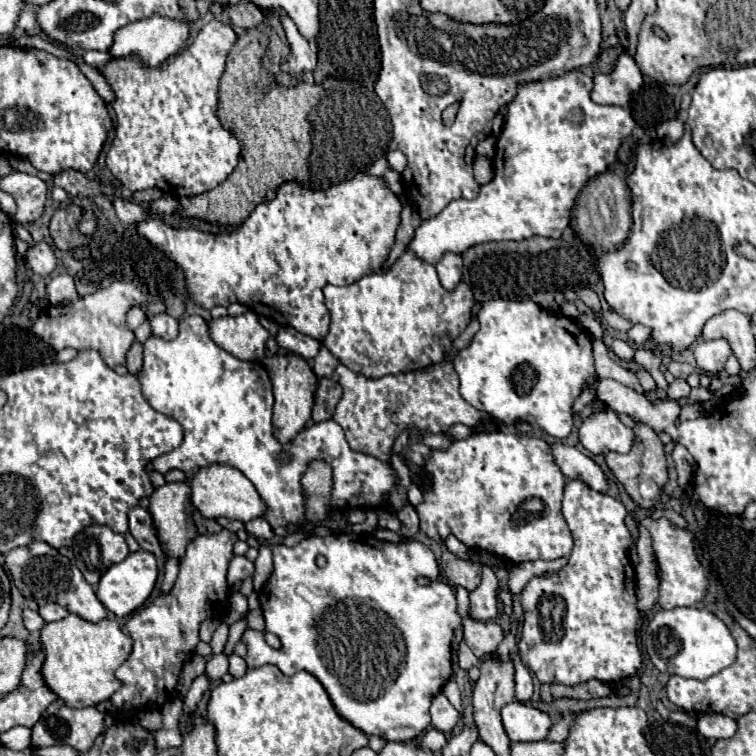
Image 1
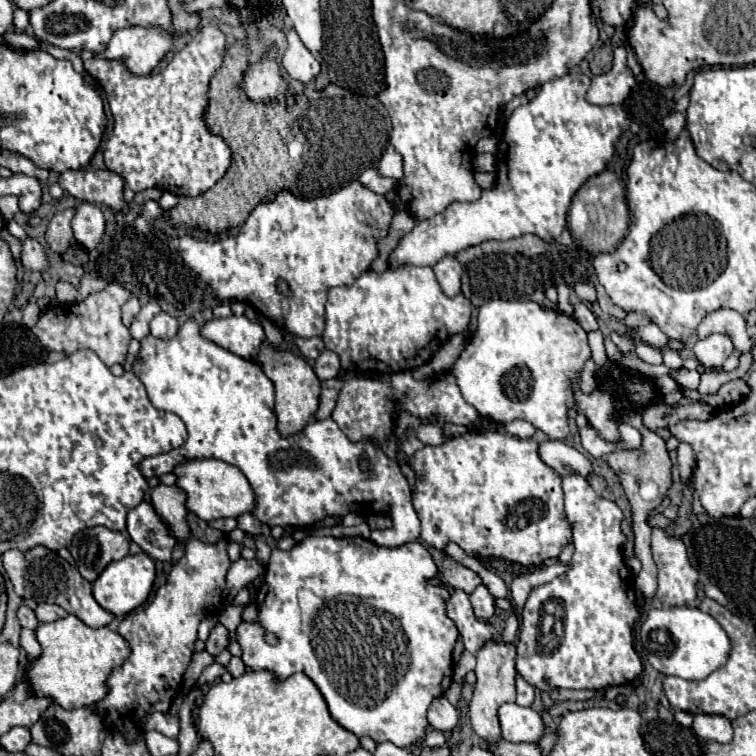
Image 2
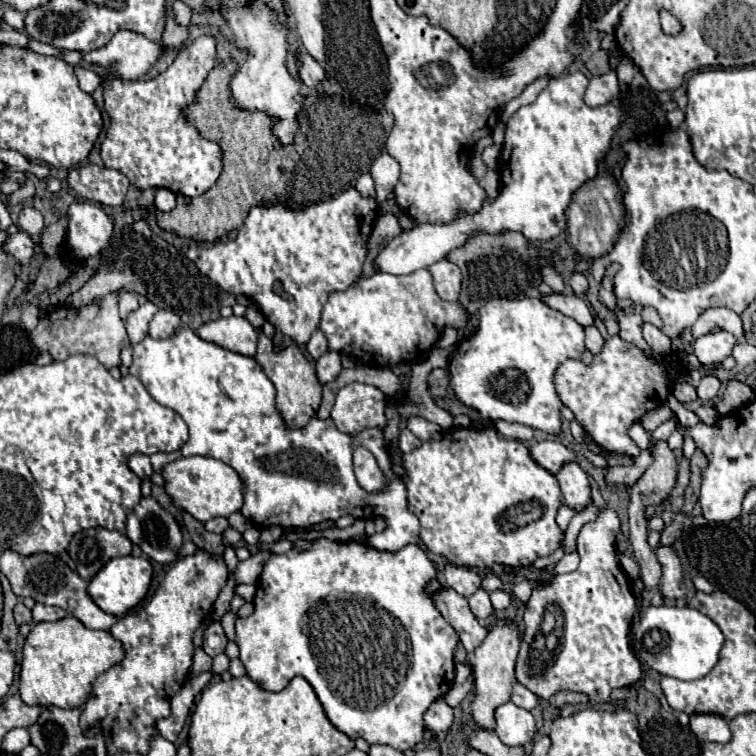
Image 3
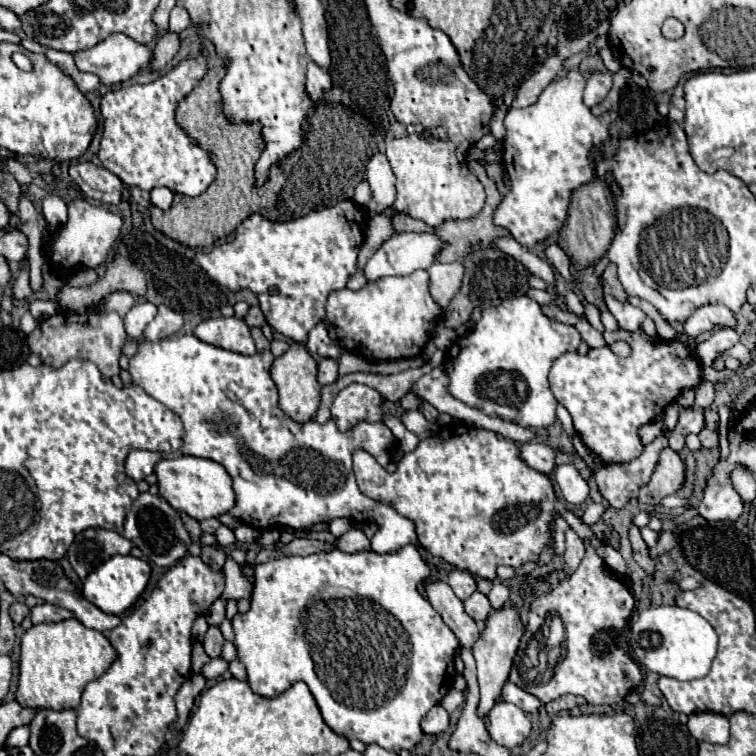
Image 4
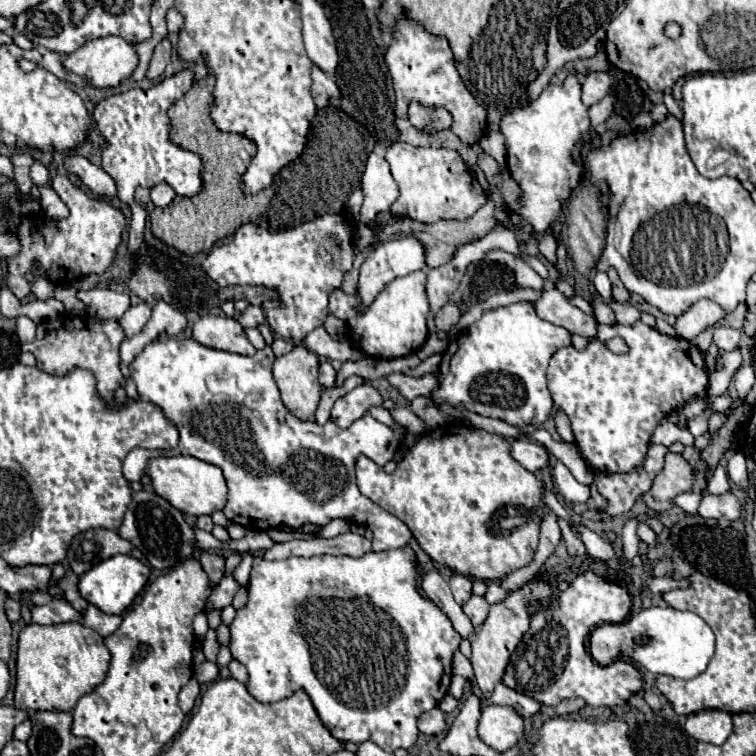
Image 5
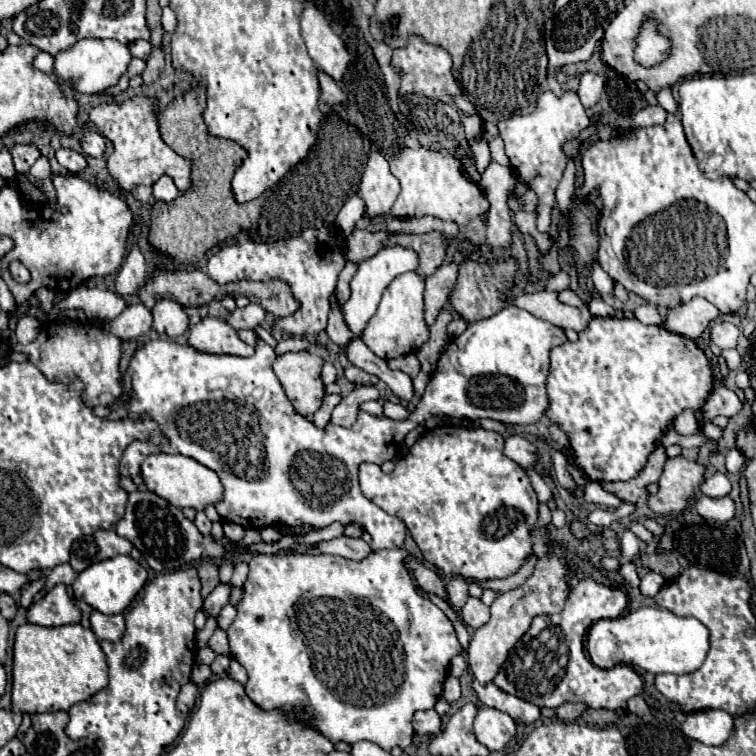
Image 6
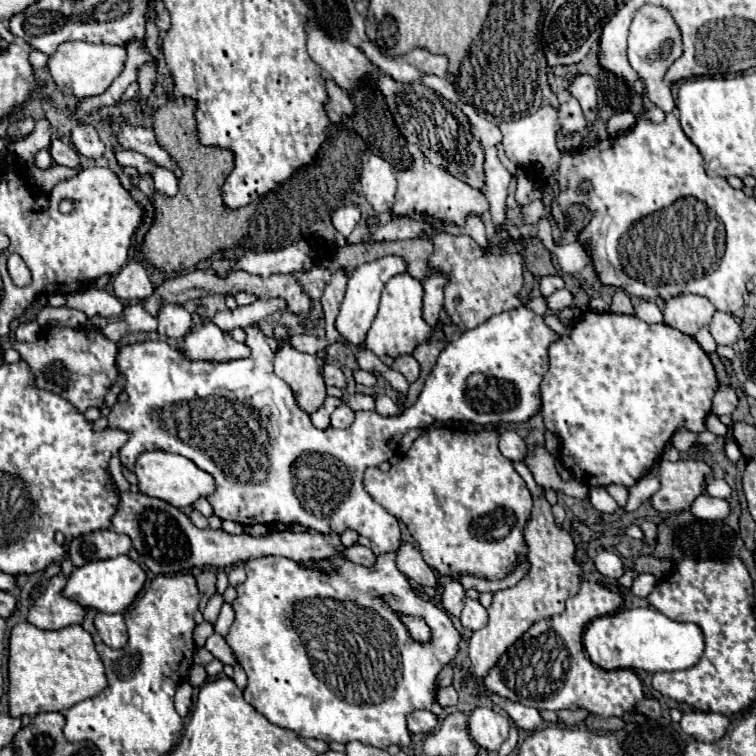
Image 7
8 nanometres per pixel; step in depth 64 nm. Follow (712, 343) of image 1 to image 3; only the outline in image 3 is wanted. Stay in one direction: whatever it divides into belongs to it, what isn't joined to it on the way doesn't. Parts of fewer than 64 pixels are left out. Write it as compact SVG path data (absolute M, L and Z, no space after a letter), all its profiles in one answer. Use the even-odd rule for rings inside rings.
M718 330L698 338L694 342L694 354L698 356L702 366L714 366L732 354L734 344L736 344L736 338L730 332Z

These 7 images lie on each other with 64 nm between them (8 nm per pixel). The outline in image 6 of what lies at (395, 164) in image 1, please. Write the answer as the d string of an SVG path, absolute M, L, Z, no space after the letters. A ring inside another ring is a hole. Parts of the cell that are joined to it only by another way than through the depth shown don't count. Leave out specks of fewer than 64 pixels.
M372 152L360 182L360 196L366 202L366 214L370 218L386 214L386 210L390 210L397 199L398 190L400 186L390 172L388 160L380 152ZM380 168L384 170L380 172Z

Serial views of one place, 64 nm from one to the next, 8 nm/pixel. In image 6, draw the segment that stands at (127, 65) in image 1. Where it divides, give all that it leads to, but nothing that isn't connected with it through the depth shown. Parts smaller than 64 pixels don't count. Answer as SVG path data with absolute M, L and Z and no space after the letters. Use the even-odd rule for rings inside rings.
M134 96L134 98L128 98L128 100L122 100L120 104L116 102L104 102L96 108L92 108L90 112L90 120L98 126L98 130L114 144L112 152L108 154L106 158L106 168L108 168L108 174L114 178L114 182L118 184L120 192L122 194L130 194L132 188L144 184L144 186L152 186L160 176L170 176L178 188L180 194L188 192L192 188L192 162L180 154L176 154L160 136L160 128L158 128L158 106L152 98L148 96Z

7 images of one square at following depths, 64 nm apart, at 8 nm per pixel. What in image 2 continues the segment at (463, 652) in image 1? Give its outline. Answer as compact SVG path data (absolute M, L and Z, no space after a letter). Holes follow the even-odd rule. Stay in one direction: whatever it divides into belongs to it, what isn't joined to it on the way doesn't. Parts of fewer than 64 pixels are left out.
M464 650L464 654L462 654L462 658L457 662L457 666L454 670L454 681L459 685L462 685L462 682L466 675L473 671L476 666L476 657Z

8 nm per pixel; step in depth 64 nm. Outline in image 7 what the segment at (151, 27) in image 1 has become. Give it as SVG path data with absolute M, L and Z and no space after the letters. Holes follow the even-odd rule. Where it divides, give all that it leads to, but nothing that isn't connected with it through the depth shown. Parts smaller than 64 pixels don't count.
M76 40L76 42L60 44L60 48L50 56L48 70L50 70L60 92L74 94L78 98L88 98L88 96L102 94L124 70L124 62L126 62L126 48L124 46L88 44L88 42Z

